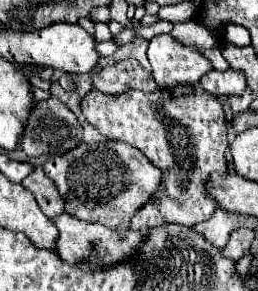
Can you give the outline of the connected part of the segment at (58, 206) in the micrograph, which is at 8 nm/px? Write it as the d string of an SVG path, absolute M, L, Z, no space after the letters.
M36 166L24 180L22 186L26 190L30 190L40 206L40 210L48 216L48 218L56 218L62 214L62 196L58 196L58 190L54 188L54 182L50 178L46 178L46 174L42 172L42 166Z

